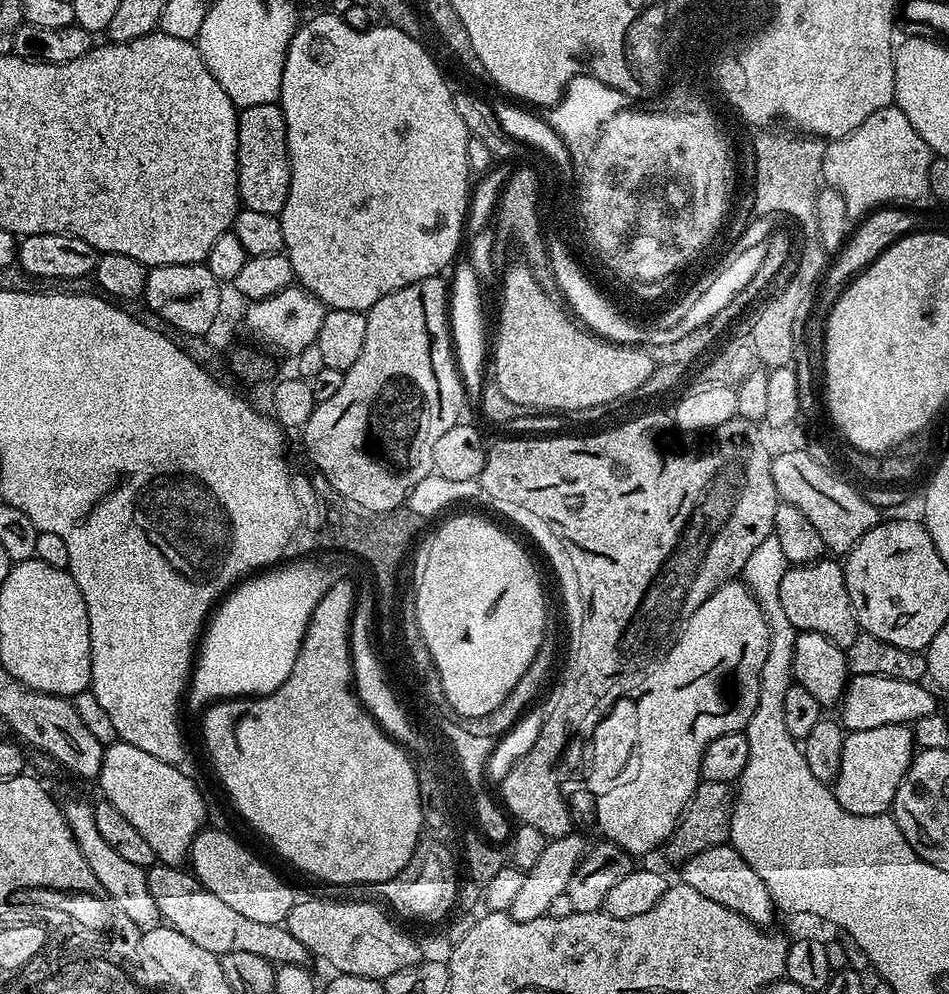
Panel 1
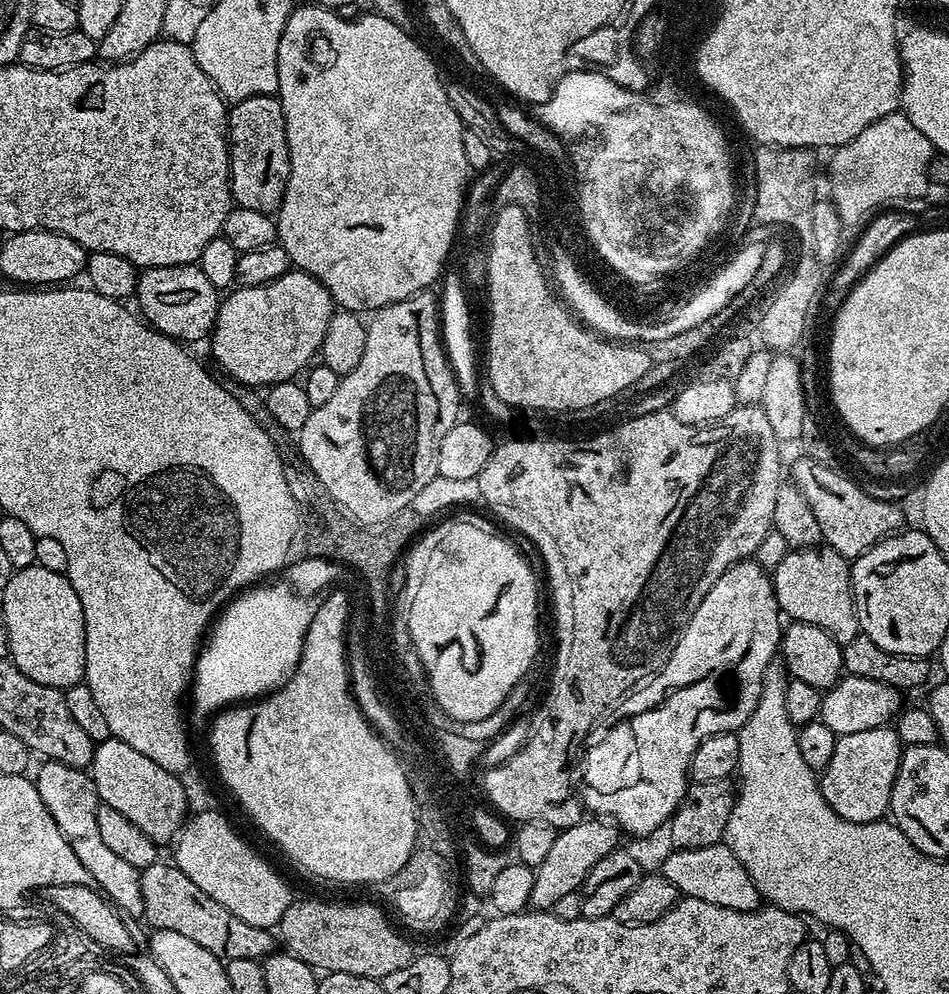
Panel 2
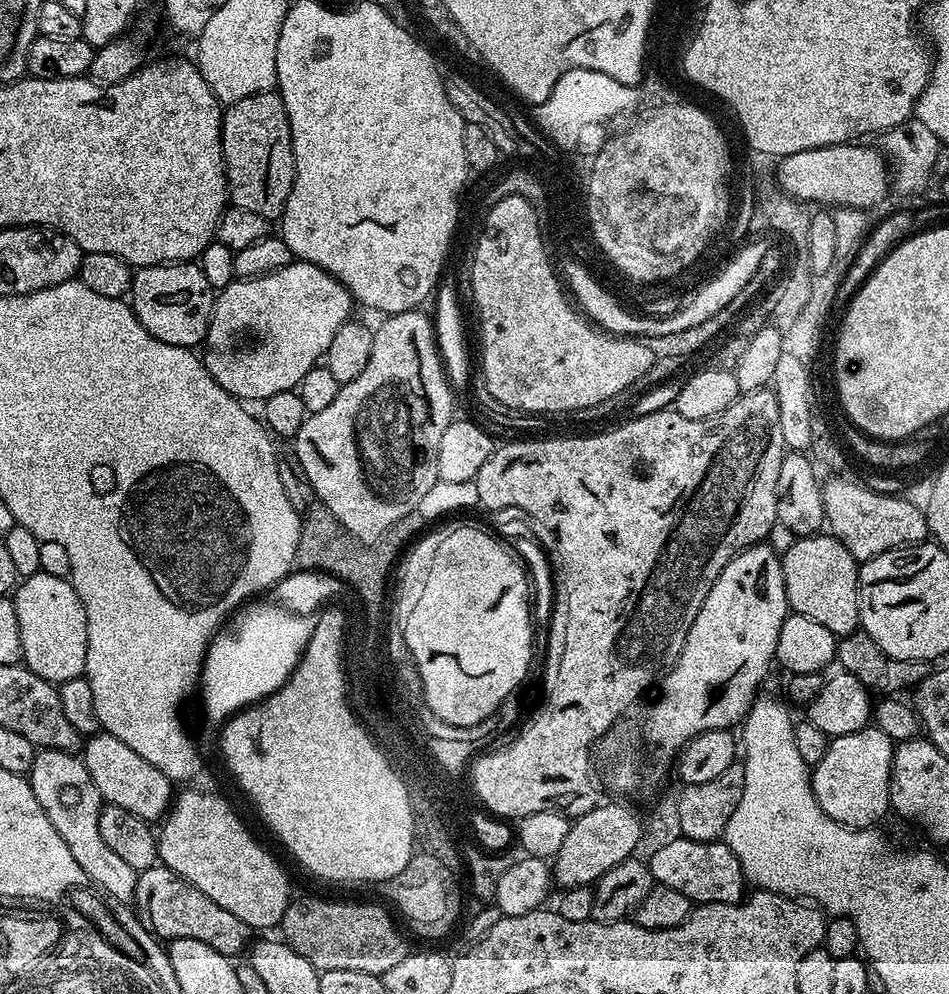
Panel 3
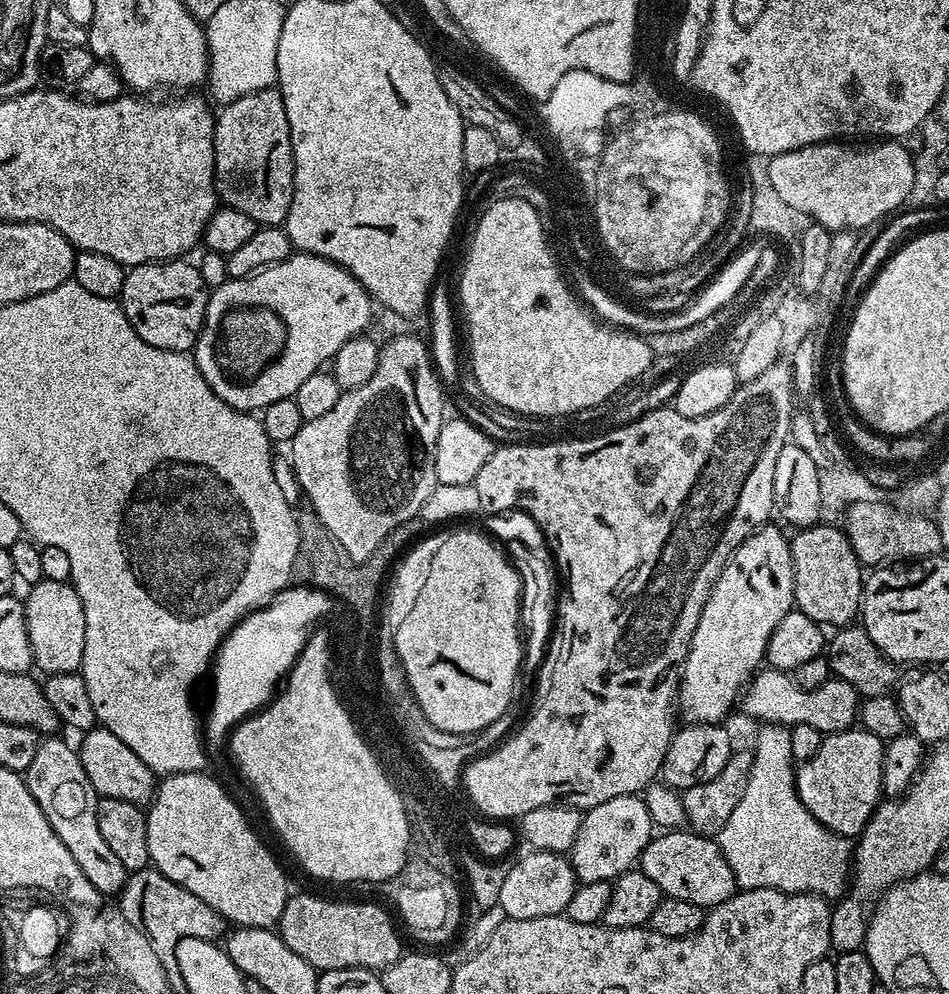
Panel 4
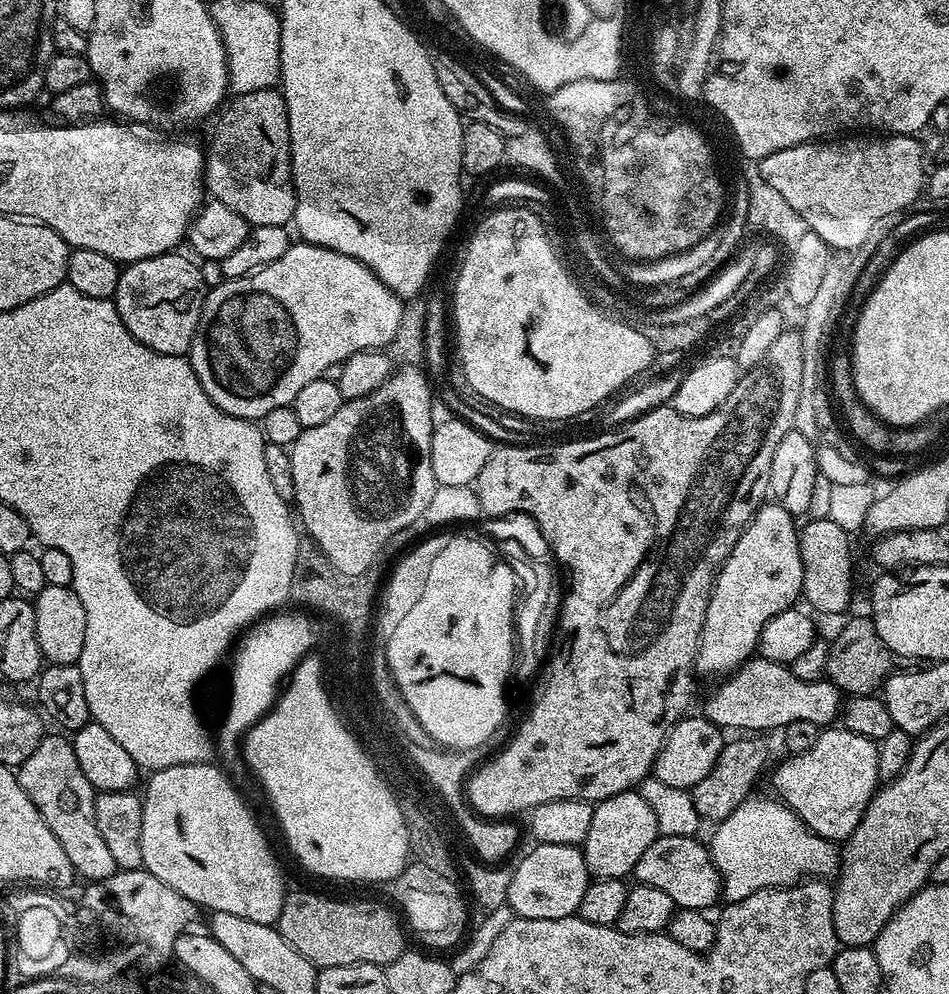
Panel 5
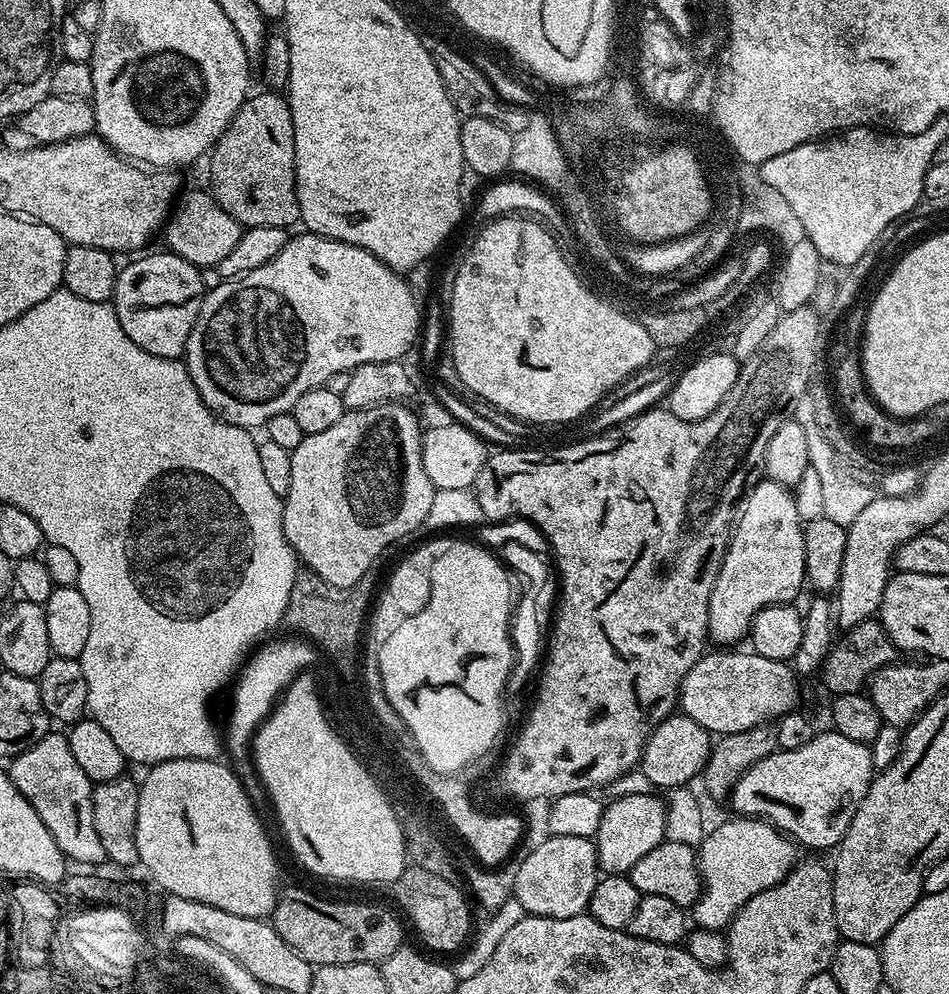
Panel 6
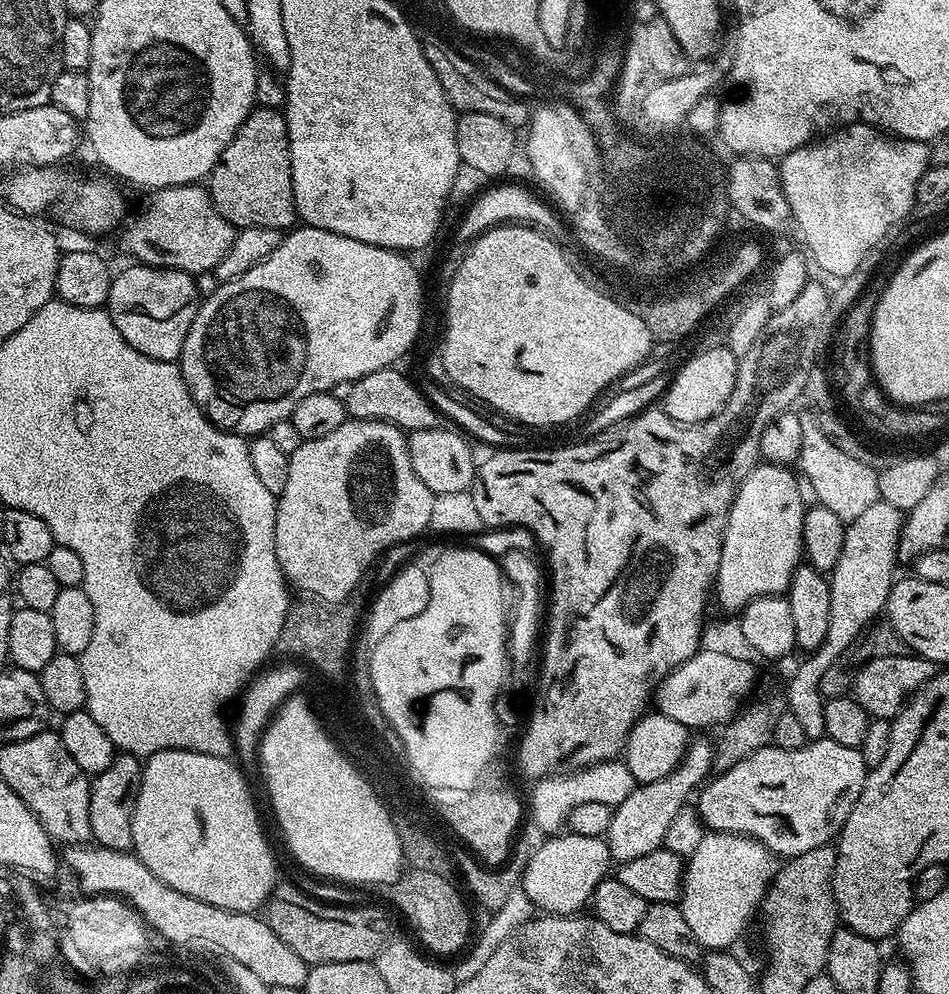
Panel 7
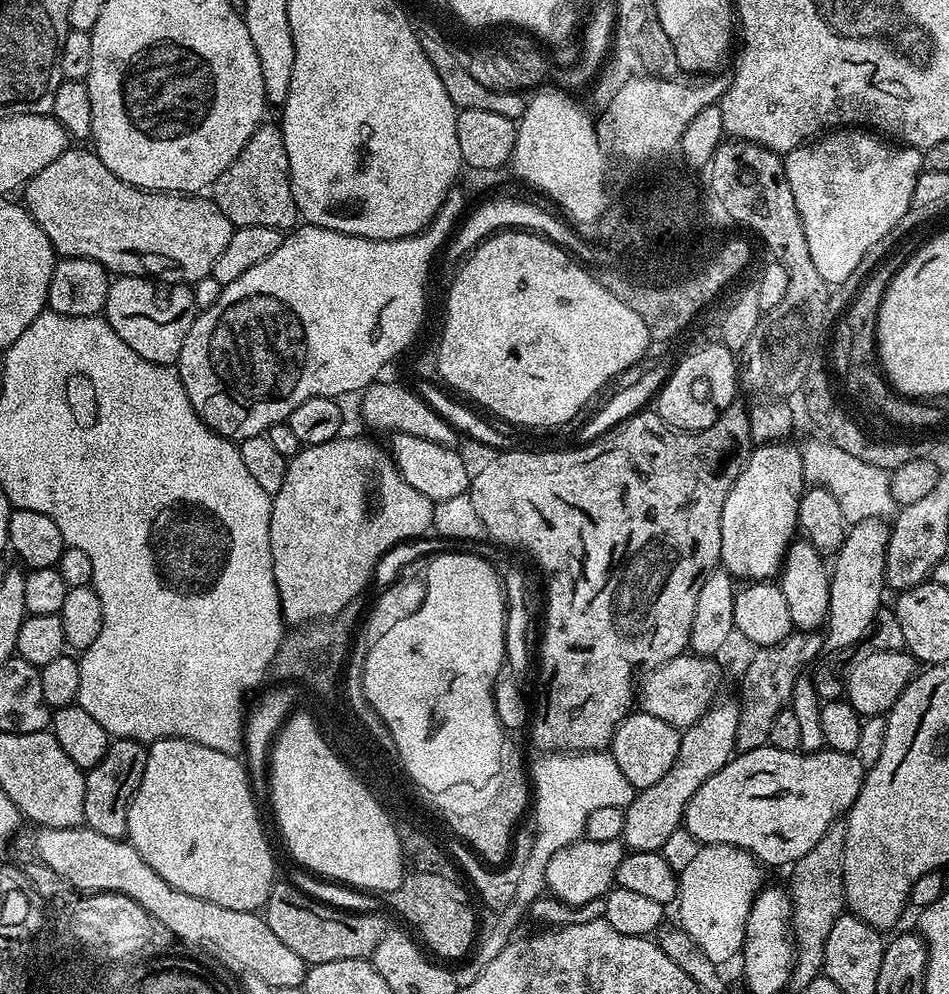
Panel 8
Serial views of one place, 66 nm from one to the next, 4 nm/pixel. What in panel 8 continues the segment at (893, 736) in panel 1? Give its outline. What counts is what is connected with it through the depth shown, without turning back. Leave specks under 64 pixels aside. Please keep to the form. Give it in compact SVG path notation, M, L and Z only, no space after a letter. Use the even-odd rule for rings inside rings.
M765 746L741 752L733 755L718 774L706 778L706 782L694 790L694 798L690 798L684 811L682 828L701 846L735 846L756 857L761 865L791 866L798 858L810 854L818 838L822 838L822 834L826 834L826 830L830 830L830 826L847 813L849 806L858 798L858 790L862 790L865 771L864 763L855 754L836 752L829 747L819 752L791 752Z

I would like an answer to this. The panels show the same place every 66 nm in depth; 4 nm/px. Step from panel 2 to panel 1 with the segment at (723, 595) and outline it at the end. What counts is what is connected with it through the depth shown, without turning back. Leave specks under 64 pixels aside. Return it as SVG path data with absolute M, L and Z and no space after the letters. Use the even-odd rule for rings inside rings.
M729 582L724 584L718 590L714 590L714 594L710 594L710 598L706 598L706 602L702 602L702 606L698 606L698 610L694 610L694 614L684 623L684 627L680 629L671 651L672 656L668 656L667 662L664 663L664 669L660 671L660 681L656 692L651 692L648 700L644 700L640 704L640 733L642 741L640 747L640 757L636 759L636 773L628 777L628 783L619 784L616 789L610 792L607 798L600 804L600 814L594 818L595 823L604 831L603 839L605 841L622 847L633 858L644 856L647 852L652 852L656 847L663 845L668 837L676 828L676 823L680 821L680 817L684 814L684 809L688 807L688 799L694 794L694 790L702 782L700 775L700 763L702 762L702 754L706 750L706 746L710 746L710 742L714 738L722 738L722 734L730 734L731 732L745 731L750 722L750 714L754 714L754 706L758 706L758 690L760 689L760 671L762 664L766 662L766 654L768 653L768 619L764 616L760 603L756 600L756 595L752 593L751 588L743 582Z

